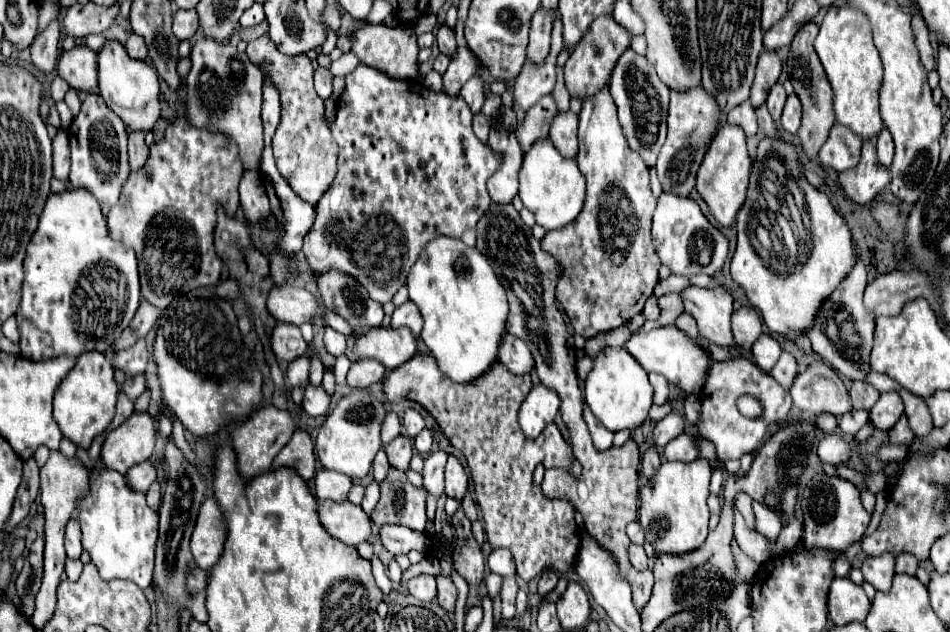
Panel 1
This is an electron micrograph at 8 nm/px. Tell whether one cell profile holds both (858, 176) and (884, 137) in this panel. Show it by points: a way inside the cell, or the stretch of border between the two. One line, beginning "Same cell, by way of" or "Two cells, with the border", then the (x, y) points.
Two cells, with the border (874, 141), (876, 144), (876, 152), (880, 164), (883, 165), (884, 168), (890, 170)

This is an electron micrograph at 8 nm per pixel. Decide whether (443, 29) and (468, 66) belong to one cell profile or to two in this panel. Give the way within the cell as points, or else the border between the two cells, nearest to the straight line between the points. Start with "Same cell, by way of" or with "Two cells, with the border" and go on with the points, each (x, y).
Two cells, with the border (450, 58), (455, 54), (457, 46), (454, 29)

